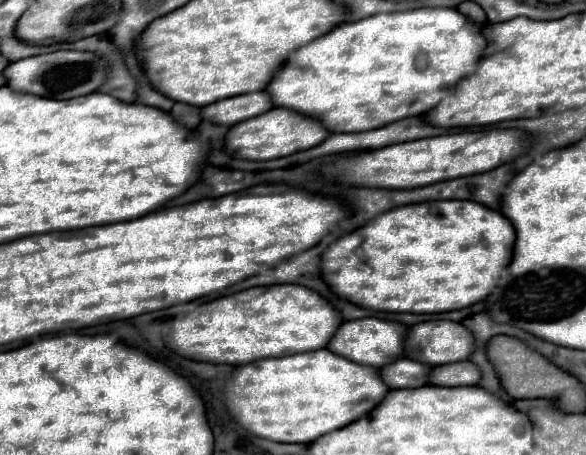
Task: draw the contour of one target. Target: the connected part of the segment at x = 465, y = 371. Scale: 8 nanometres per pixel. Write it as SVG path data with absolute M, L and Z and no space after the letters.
M453 362L443 366L433 366L427 384L431 386L475 386L481 374L471 362Z

